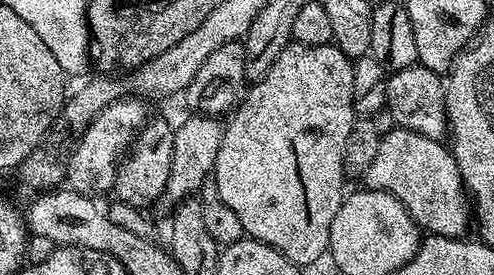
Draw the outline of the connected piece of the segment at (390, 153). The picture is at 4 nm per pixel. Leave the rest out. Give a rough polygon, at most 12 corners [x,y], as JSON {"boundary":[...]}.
{"boundary":[[392,127],[365,175],[424,233],[466,237],[473,208],[443,140]]}

